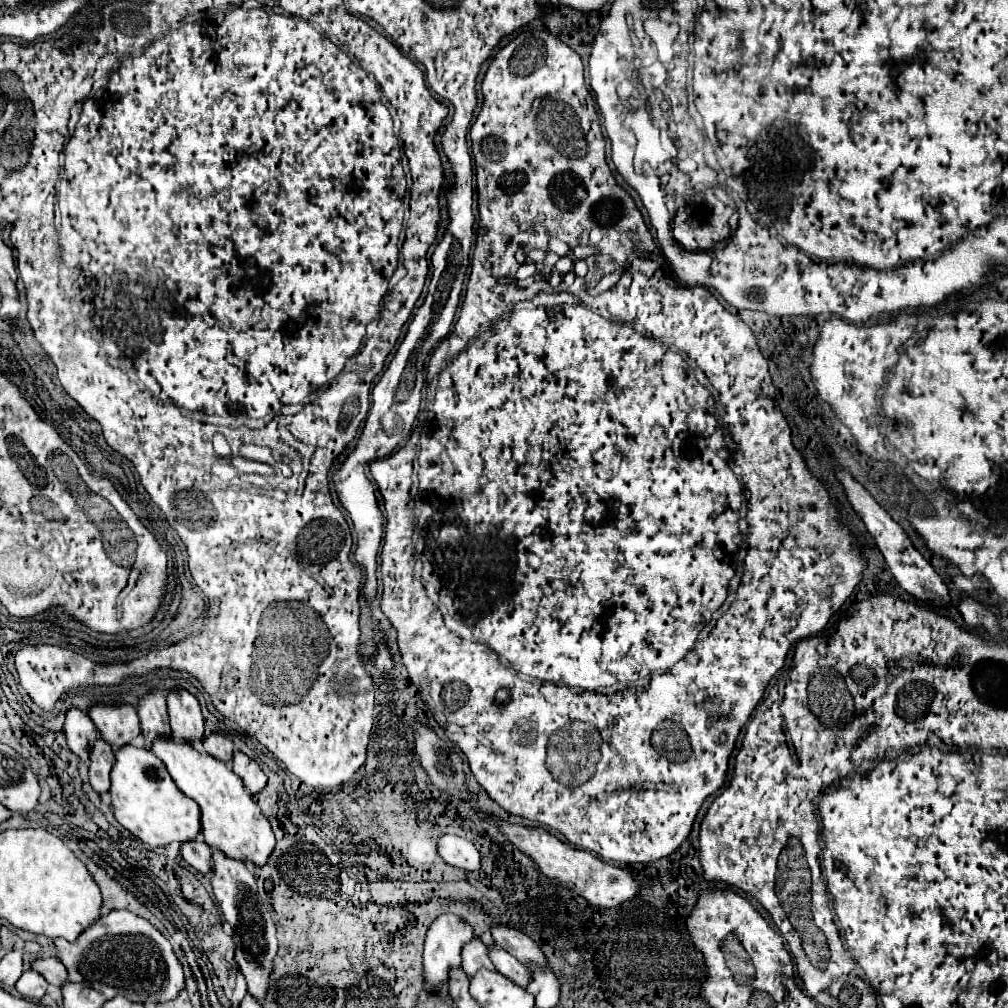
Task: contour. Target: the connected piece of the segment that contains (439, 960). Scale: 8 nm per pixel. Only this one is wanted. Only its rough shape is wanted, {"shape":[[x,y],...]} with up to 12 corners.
{"shape":[[441,914],[425,936],[425,988],[441,990],[473,938],[467,920]]}

